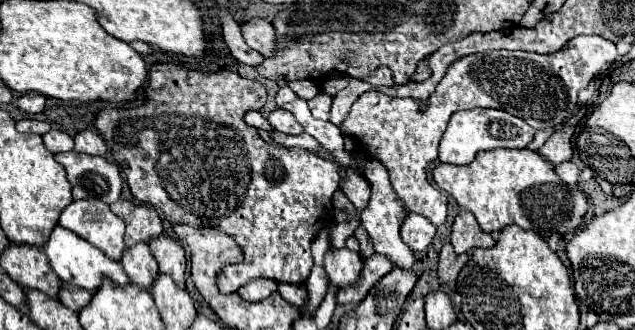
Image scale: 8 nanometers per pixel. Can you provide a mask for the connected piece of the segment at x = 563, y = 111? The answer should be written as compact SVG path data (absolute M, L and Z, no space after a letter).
M575 36L563 46L563 50L547 56L509 50L471 54L467 58L459 58L459 62L453 62L447 68L447 76L443 76L435 94L431 94L425 110L421 110L419 102L387 98L385 94L371 90L353 104L341 130L365 144L369 154L379 156L379 160L389 168L393 190L409 212L421 214L435 226L441 226L447 218L447 194L429 184L427 168L437 160L439 140L453 112L477 106L495 108L523 118L537 130L553 128L565 124L567 118L575 114L577 94L617 60L619 54L615 44L599 36Z

